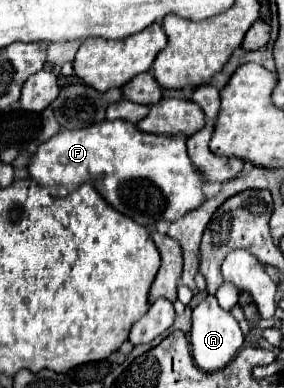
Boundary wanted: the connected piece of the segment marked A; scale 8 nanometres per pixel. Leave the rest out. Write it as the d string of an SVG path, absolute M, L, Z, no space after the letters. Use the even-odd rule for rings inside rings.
M207 296L197 308L193 308L193 328L191 328L191 352L201 370L215 372L227 366L233 356L243 346L243 332L233 314L219 306L215 296Z

